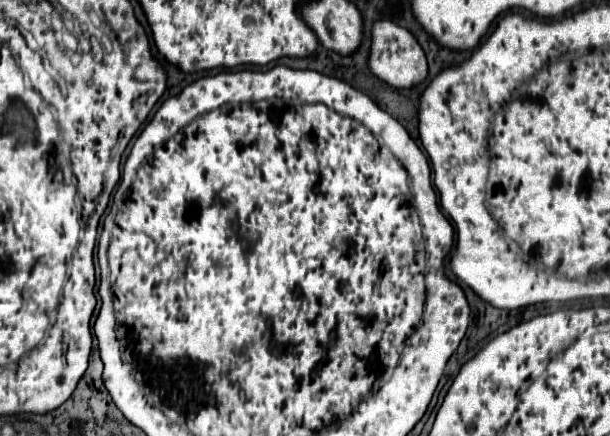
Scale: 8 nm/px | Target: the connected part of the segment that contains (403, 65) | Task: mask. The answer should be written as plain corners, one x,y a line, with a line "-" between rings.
380,20
372,28
372,52
368,66
380,80
394,88
412,88
422,82
428,74
426,56
416,38
406,28
400,28
388,20

